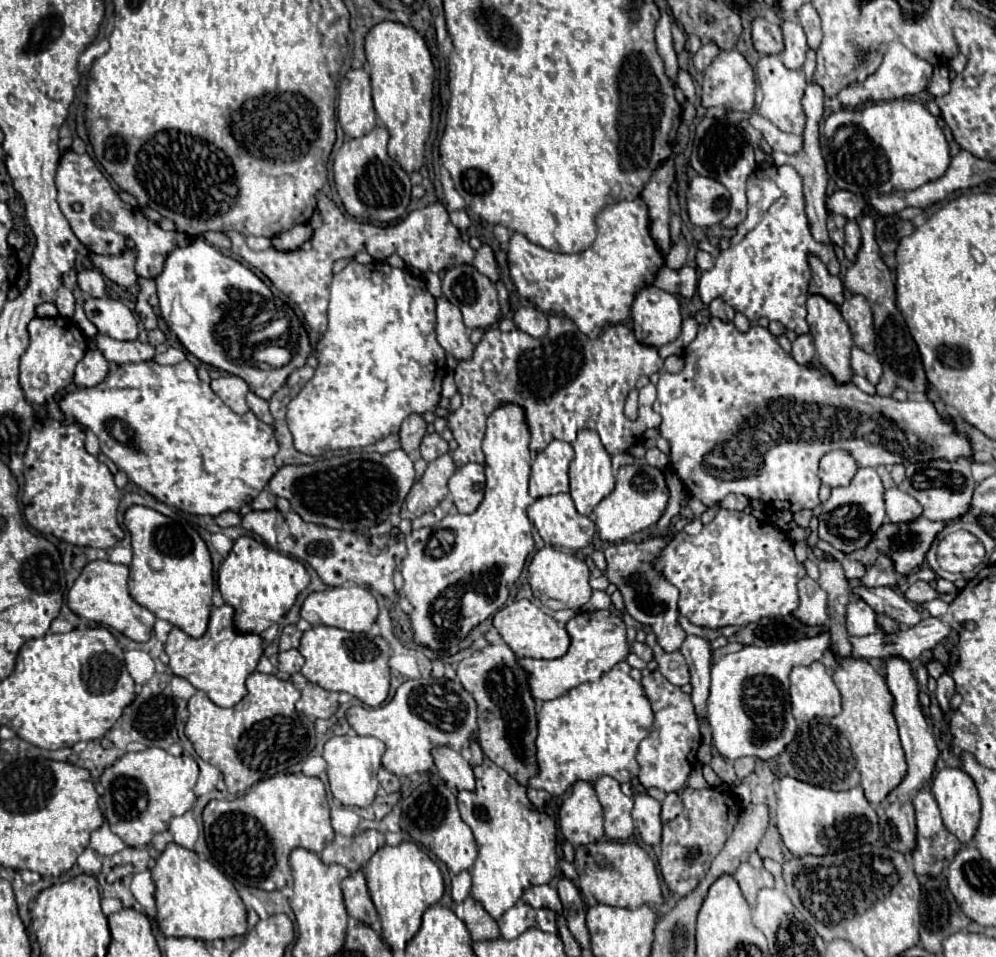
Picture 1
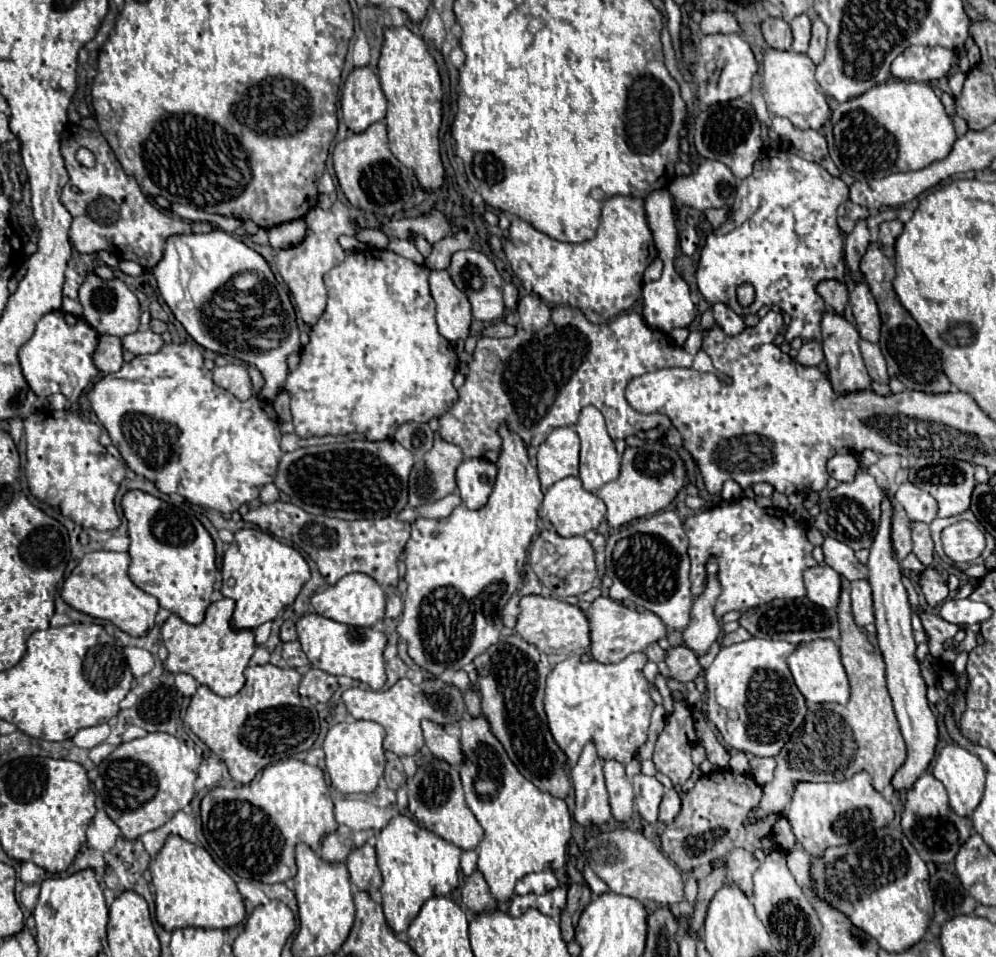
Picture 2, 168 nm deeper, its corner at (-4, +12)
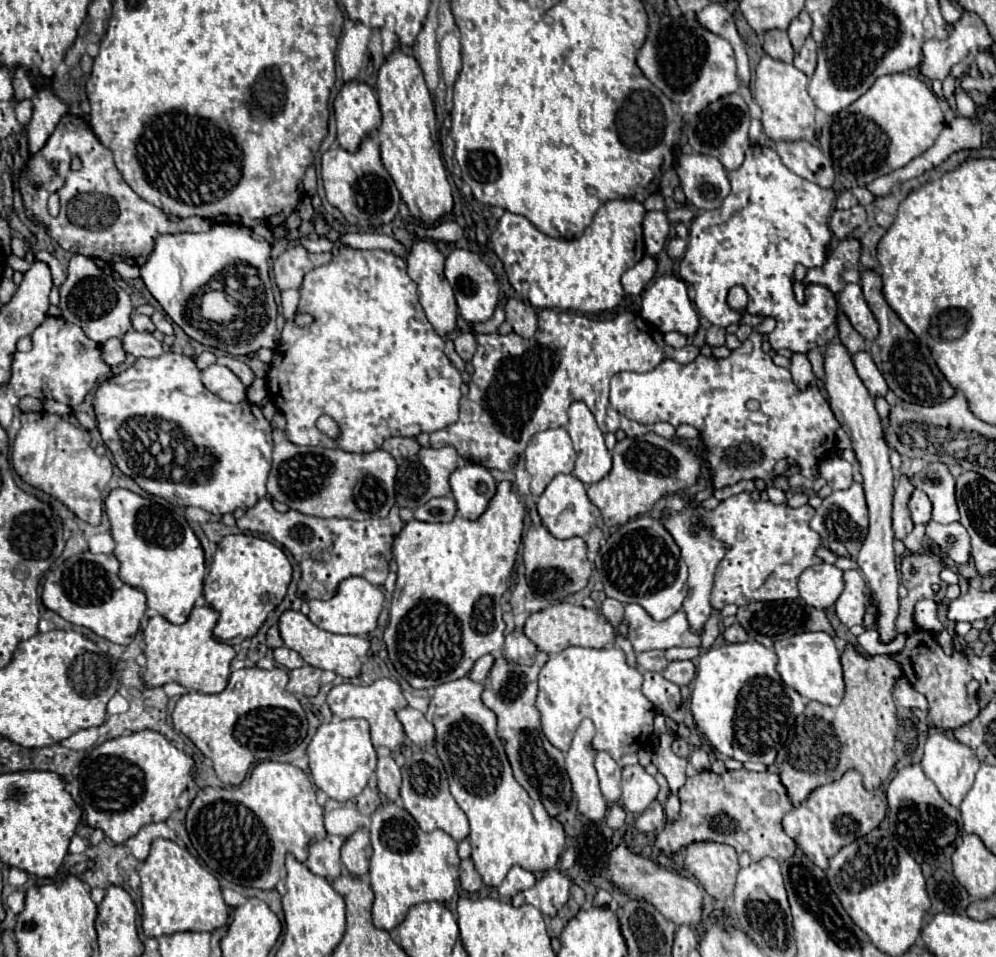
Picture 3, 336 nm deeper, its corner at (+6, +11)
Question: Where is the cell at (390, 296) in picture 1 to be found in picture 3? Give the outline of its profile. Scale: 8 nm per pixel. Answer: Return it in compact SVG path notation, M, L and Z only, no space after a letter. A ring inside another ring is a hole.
M341 248L339 254L331 260L331 264L321 266L317 270L311 270L305 280L303 280L303 288L301 288L301 304L299 304L301 312L307 312L315 318L315 322L311 326L305 328L297 328L291 322L287 322L281 330L281 340L279 346L275 348L275 356L273 362L269 366L267 372L267 380L269 380L269 396L275 402L275 406L285 414L287 418L287 428L285 434L293 444L299 446L329 446L329 448L343 448L347 452L371 452L381 448L383 440L389 436L417 436L419 432L433 432L433 430L441 430L449 424L453 424L459 416L459 386L461 386L461 376L459 372L451 366L449 358L445 356L445 342L443 338L435 336L433 326L429 324L429 320L425 318L425 312L417 300L417 284L409 278L407 274L407 262L395 254L383 252L383 250L353 250L353 248ZM319 416L333 416L333 420L337 422L337 426L341 428L341 436L339 440L331 440L329 436L325 436L323 432L317 430L315 422Z

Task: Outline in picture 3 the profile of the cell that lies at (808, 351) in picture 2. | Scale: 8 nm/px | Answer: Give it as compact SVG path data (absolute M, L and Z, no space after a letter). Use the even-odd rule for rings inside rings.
M793 354L791 356L791 376L793 376L793 382L799 386L799 388L807 388L811 384L811 380L815 378L813 376L813 370L811 370L811 362L805 354Z

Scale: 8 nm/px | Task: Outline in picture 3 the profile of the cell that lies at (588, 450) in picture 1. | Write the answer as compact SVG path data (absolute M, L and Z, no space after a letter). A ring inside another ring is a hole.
M573 402L569 408L569 424L565 426L577 452L573 474L585 484L595 484L611 470L611 454L605 446L603 434L583 402Z

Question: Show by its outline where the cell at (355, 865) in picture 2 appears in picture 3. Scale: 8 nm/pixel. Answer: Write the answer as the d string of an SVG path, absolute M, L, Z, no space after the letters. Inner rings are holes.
M357 830L341 848L341 862L349 870L351 876L361 878L369 872L369 858L371 858L371 844L369 832Z

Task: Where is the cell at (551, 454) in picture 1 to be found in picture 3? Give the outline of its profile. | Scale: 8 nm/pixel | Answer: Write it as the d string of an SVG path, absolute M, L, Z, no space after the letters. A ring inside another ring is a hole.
M551 428L531 438L525 458L525 468L531 474L531 494L539 496L557 474L573 472L577 454L569 434L563 428Z

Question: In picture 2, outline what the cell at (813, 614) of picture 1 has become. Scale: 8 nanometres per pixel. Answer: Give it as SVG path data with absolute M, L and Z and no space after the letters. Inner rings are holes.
M829 565L821 567L811 567L805 569L803 573L805 577L805 589L807 589L807 597L825 607L825 609L835 609L839 603L839 595L841 595L841 575L831 569Z

